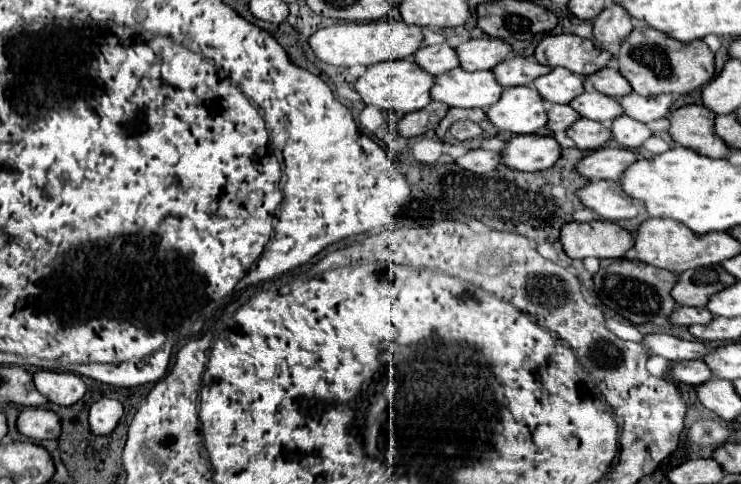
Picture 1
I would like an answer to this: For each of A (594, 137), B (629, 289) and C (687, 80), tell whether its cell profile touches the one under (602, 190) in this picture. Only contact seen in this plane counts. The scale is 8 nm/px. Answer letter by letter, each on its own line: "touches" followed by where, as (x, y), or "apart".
A: apart
B: apart
C: apart

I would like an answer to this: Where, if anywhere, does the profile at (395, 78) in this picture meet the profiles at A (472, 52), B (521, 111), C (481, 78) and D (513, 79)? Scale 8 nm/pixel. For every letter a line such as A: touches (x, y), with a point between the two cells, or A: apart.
A: apart
B: apart
C: touches (430, 89)
D: apart

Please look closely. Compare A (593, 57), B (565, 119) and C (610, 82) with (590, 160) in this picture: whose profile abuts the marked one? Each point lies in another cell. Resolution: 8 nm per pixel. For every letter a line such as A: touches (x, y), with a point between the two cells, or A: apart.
A: apart
B: apart
C: apart

